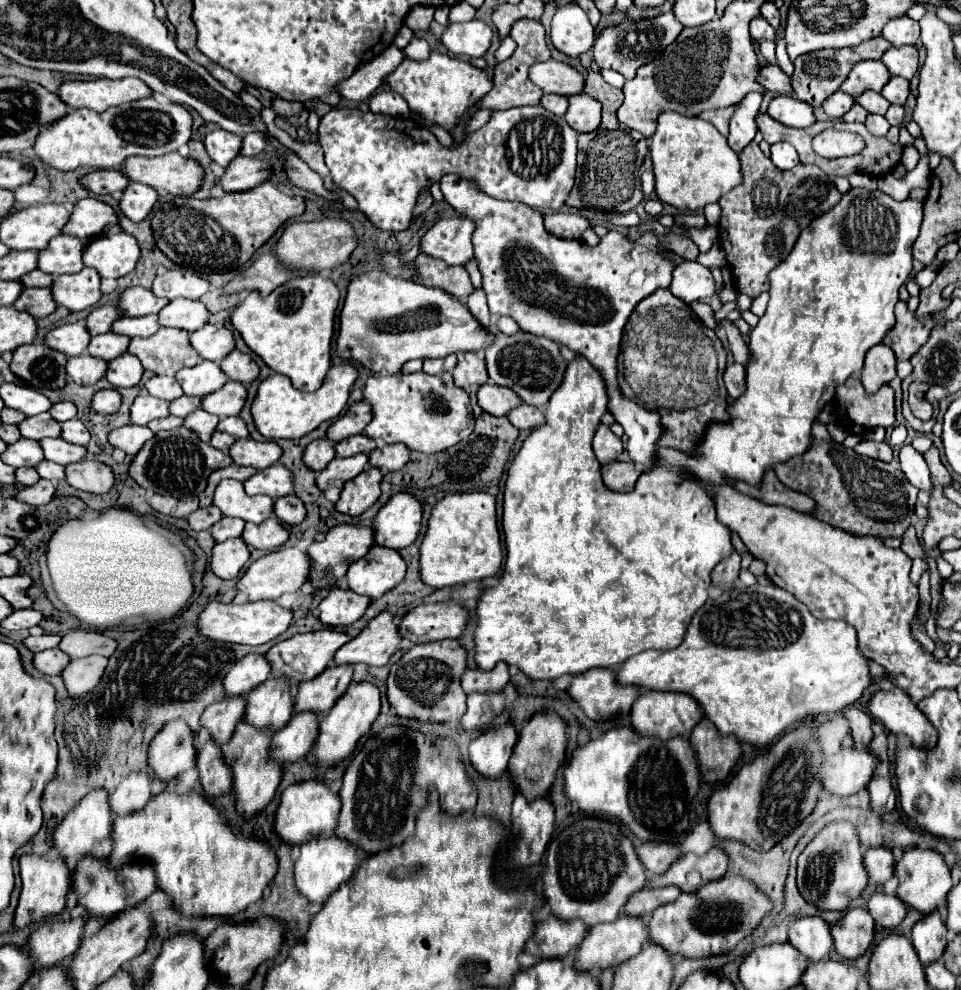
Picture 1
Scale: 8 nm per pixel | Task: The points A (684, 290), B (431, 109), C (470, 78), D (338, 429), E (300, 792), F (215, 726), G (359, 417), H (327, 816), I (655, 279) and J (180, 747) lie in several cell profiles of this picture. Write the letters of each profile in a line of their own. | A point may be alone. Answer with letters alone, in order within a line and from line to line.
A
B C
D G
E H
F
I
J

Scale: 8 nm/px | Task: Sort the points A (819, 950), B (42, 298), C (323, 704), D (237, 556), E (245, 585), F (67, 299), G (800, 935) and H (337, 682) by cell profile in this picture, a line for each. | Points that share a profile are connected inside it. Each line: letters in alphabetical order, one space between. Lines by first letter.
A G
B
C H
D
E
F

